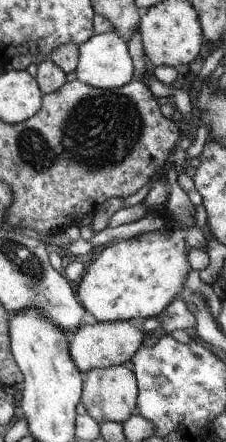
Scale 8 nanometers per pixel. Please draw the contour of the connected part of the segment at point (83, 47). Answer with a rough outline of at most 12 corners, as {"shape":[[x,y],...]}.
{"shape":[[117,32],[78,45],[77,80],[122,88],[136,75]]}

